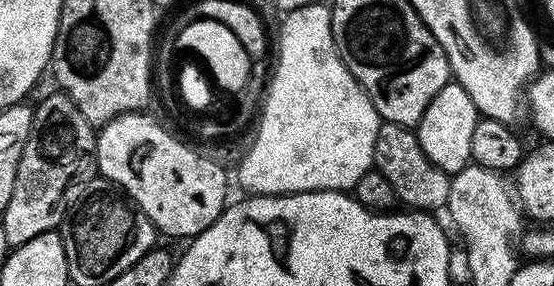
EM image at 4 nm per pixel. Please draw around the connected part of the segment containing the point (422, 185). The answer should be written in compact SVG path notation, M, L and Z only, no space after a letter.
M381 123L379 134L375 134L373 168L383 174L387 182L391 182L391 190L395 190L398 201L406 209L430 214L447 209L447 194L451 194L450 173L439 170L439 166L435 166L435 162L423 154L423 146L419 146L419 138L413 128L405 128L402 124Z

